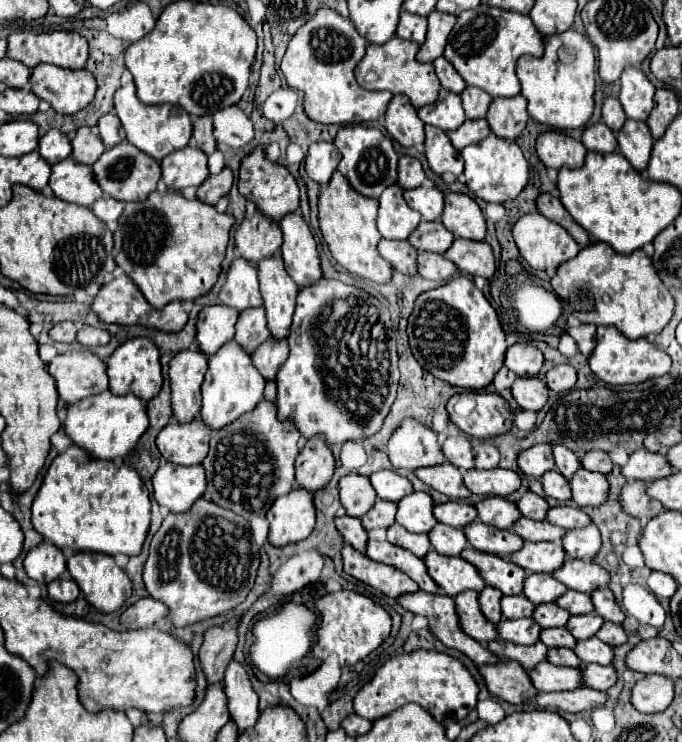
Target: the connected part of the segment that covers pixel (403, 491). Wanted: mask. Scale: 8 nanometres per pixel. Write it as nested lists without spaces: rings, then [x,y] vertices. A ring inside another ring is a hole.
[[[380,470],[374,472],[370,476],[370,482],[378,494],[378,498],[382,500],[390,500],[390,502],[398,502],[402,496],[408,496],[414,492],[412,484],[408,478],[400,476],[394,470]]]

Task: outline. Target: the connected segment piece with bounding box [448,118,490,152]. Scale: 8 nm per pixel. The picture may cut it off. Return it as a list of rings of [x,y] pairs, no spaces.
[[[484,118],[482,120],[466,120],[458,130],[450,132],[448,136],[450,136],[452,146],[460,152],[464,146],[470,146],[470,144],[476,144],[476,142],[488,138],[490,128]]]

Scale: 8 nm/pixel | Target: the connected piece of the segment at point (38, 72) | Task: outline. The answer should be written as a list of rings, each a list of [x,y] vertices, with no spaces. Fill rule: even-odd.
[[[38,64],[30,74],[32,92],[50,102],[60,114],[86,108],[96,94],[96,80],[88,70],[68,70],[54,64]]]

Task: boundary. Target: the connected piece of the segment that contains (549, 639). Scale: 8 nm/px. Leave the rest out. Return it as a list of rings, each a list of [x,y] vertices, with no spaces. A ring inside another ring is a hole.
[[[550,628],[550,630],[542,630],[540,632],[540,640],[548,646],[548,648],[574,648],[576,646],[576,638],[566,630],[566,628]]]

